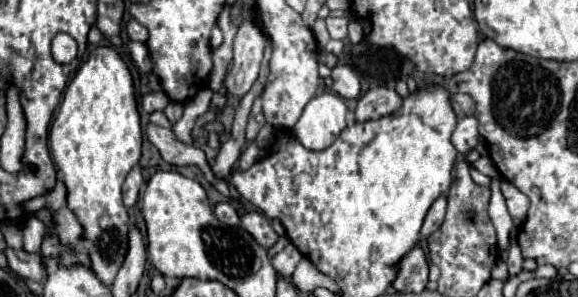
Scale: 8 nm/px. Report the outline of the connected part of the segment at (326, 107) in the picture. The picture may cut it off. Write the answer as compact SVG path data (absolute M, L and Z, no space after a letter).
M323 92L307 102L299 122L291 128L291 134L307 150L325 150L325 146L331 146L345 128L345 116L345 100L337 94Z

